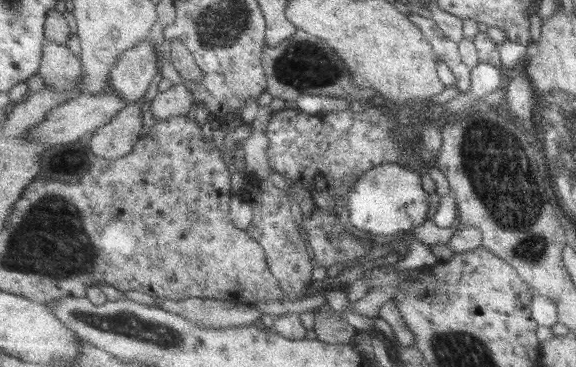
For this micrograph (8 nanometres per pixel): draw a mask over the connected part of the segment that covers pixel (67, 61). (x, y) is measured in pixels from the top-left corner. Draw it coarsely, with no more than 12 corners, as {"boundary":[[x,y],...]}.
{"boundary":[[49,40],[39,74],[67,93],[85,79],[82,59]]}

